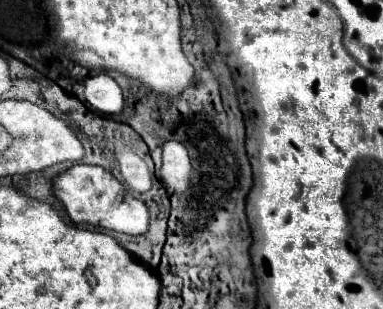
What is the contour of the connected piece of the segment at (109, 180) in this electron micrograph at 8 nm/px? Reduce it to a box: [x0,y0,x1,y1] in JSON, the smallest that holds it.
[53,165,149,235]

